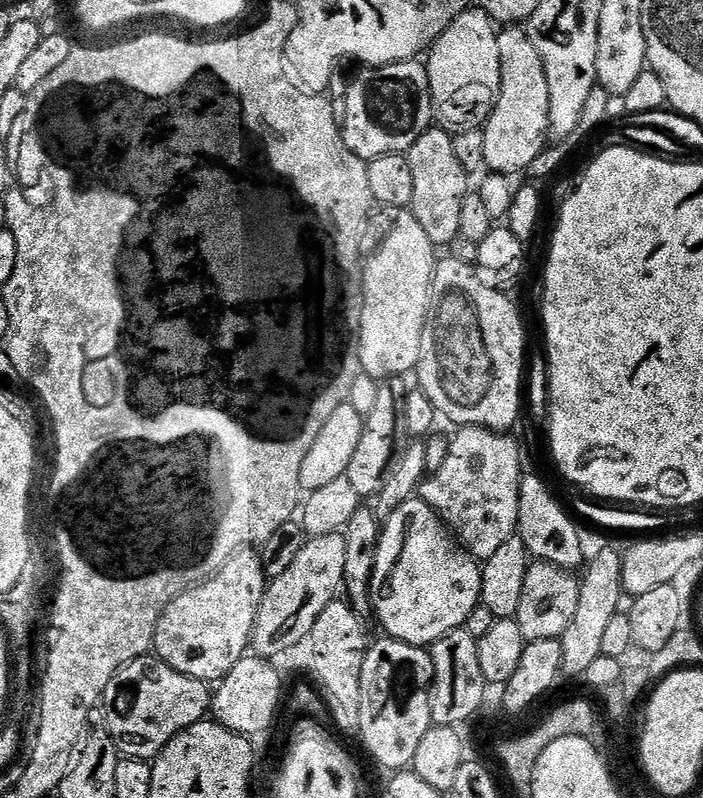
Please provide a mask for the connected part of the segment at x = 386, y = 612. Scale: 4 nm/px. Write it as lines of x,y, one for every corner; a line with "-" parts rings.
419,498
402,502
402,506
398,506
398,510
391,512
383,521
380,529
380,541
372,571
374,614
380,618
381,626
388,631
385,633
391,639
431,646
438,638
450,634
454,629
465,627
475,608
482,604
481,571
476,557
458,543
448,525
441,520
439,512

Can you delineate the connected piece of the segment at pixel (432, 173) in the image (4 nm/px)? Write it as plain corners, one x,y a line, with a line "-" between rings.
433,126
424,132
406,155
414,178
414,198
410,214
418,222
418,226
426,230
426,236
432,244
443,246
461,239
462,206
470,194
470,174
462,170
462,162
458,162
458,154
454,154
452,136
444,133
443,127
439,127

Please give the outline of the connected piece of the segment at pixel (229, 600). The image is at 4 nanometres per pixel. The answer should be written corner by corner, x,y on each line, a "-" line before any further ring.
252,550
237,552
215,576
182,592
170,606
166,606
163,618
156,624
155,655
190,678
205,682
223,680
249,651
265,587
261,557

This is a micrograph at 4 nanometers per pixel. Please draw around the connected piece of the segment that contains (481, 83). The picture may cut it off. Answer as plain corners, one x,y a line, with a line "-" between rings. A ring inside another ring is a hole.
469,8
451,23
429,49
426,67
433,109
435,115
445,121
442,121
445,125
474,130
481,127
493,112
501,90
498,36
495,21
485,11

